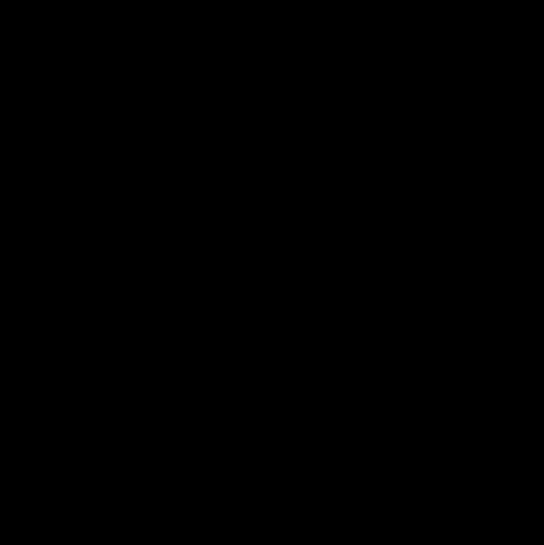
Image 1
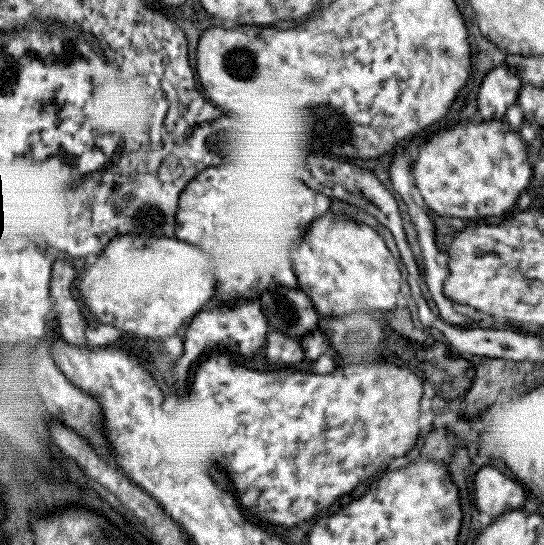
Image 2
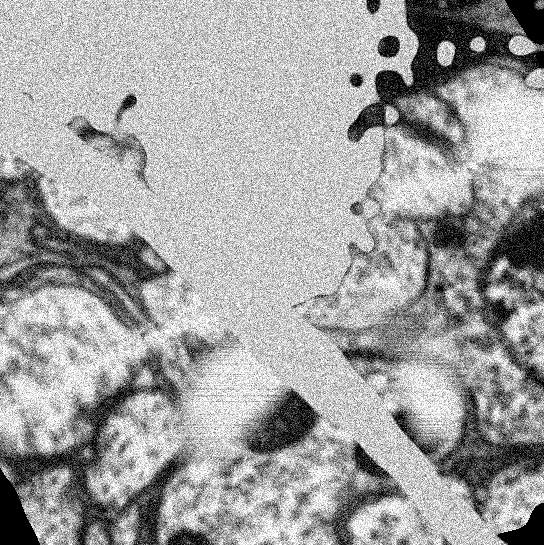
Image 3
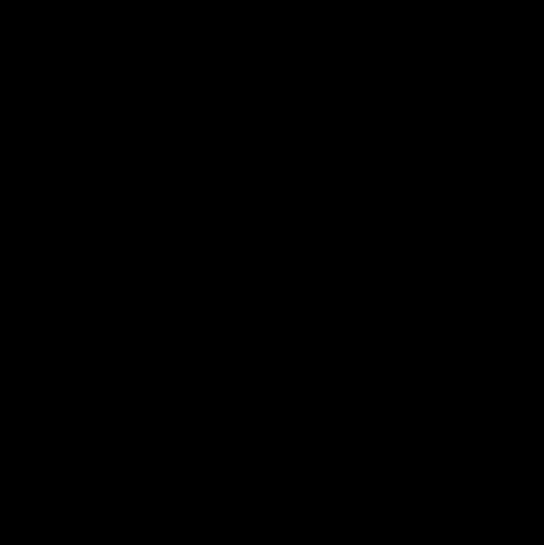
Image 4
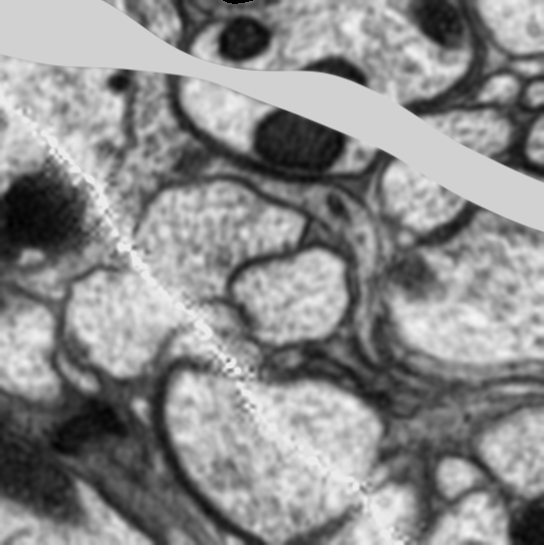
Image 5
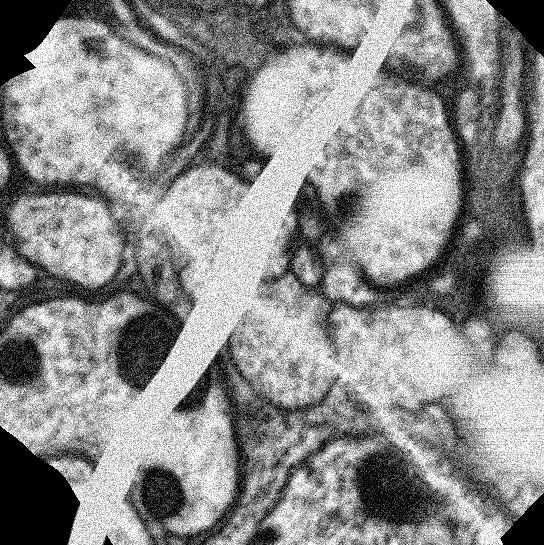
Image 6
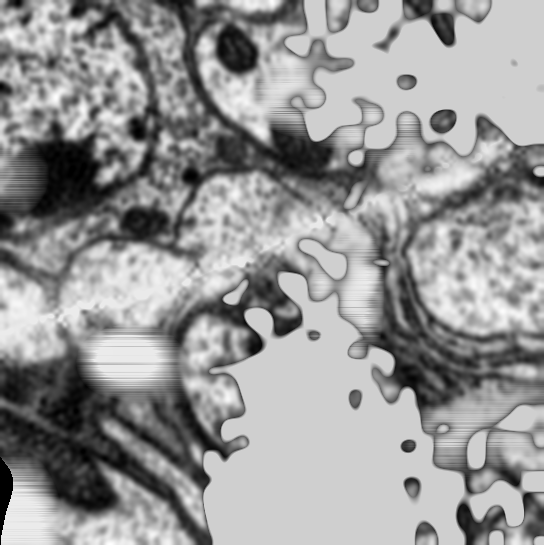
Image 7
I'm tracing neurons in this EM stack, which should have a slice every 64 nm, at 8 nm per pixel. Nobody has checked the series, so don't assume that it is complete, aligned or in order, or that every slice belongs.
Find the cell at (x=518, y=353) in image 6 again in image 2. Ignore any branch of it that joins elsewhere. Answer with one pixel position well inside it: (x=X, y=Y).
(x=0, y=282)

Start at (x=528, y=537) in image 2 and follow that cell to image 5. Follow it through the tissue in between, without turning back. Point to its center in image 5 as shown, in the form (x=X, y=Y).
(x=470, y=541)

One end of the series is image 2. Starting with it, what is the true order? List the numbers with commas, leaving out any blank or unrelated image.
2, 3, 7, 5, 6

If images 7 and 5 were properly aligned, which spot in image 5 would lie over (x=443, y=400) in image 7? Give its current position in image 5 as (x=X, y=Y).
(x=422, y=412)

